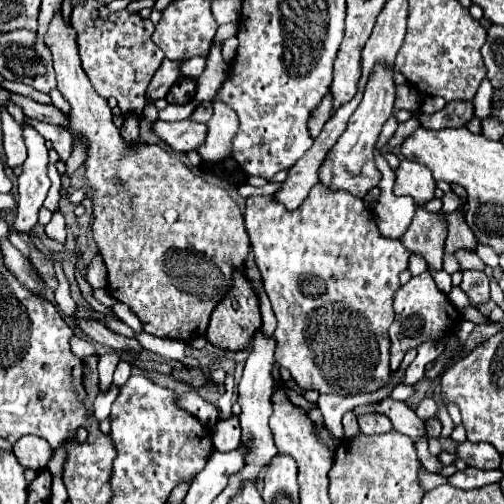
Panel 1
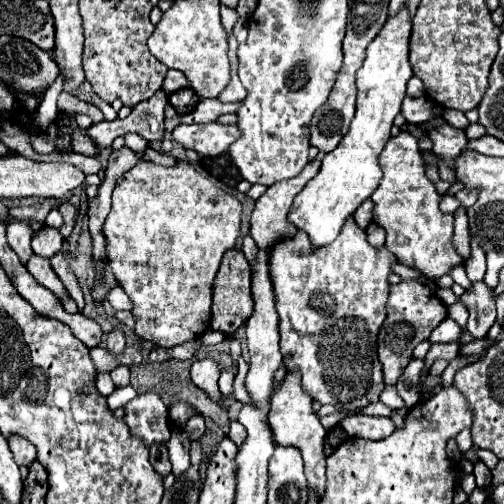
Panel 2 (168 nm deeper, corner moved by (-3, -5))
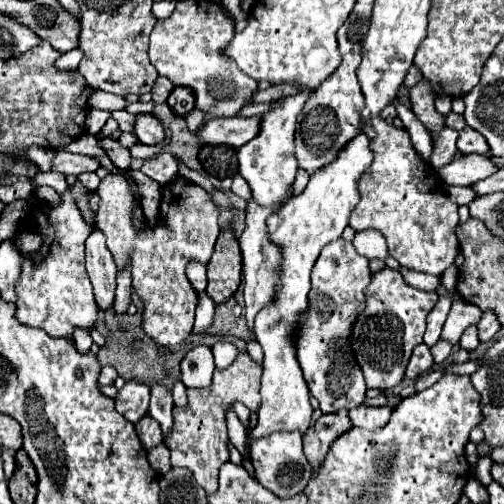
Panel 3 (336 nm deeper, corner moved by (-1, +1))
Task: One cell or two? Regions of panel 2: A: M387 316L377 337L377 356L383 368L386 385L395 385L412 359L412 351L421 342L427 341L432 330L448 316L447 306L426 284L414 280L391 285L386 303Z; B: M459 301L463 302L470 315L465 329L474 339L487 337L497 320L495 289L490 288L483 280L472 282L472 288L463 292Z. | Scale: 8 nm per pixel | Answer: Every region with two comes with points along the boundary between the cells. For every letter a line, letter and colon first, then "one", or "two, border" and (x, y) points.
A: one
B: one

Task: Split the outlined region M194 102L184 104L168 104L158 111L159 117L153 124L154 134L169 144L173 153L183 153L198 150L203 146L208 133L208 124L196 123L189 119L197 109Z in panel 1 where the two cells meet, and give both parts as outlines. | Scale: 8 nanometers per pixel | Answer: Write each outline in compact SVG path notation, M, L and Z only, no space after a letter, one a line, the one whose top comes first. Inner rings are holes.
M194 102L184 103L184 104L168 104L165 109L158 111L159 120L164 121L178 121L185 120L191 117L191 113L197 109L198 104Z
M191 119L157 120L152 129L158 138L170 145L173 153L186 154L203 146L208 133L208 124L196 123Z

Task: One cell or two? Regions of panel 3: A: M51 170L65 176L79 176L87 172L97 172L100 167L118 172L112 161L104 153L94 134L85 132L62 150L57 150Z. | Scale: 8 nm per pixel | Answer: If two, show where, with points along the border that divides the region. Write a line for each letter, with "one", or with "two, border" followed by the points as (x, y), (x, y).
A: two, border (63, 150), (94, 156), (100, 161), (102, 166)

